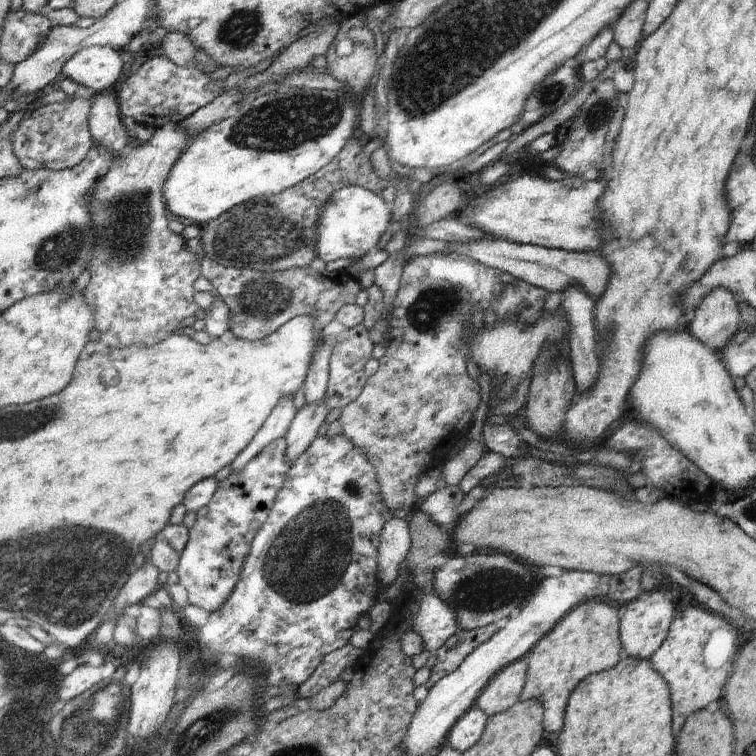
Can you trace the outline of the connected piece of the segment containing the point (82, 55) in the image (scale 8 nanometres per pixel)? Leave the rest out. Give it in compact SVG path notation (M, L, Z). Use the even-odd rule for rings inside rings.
M96 45L77 52L65 64L61 77L101 93L120 82L127 73L121 51Z

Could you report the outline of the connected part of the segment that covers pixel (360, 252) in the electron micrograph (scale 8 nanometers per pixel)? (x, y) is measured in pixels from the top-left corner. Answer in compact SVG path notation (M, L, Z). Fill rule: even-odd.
M352 185L333 194L323 210L318 226L318 257L325 262L341 258L361 259L374 252L383 234L389 230L392 208L385 200L370 189Z

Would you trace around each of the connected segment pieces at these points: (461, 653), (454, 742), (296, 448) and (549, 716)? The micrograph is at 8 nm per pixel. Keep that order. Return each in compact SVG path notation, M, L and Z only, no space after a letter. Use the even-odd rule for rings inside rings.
M505 618L473 631L457 630L457 634L453 634L445 646L435 652L436 664L431 669L426 688L433 689L445 676L455 672L467 660L467 656L477 650L477 646L481 646L483 642L493 638L501 628L505 628L508 620L509 618Z
M474 706L449 732L446 743L462 754L468 752L483 737L488 721L488 715L478 706Z
M323 400L314 404L308 403L298 410L297 417L286 437L286 458L291 465L297 461L297 458L301 457L301 454L307 452L318 438L317 432L327 420L329 412Z
M601 598L577 606L569 612L524 658L528 663L528 681L520 701L539 700L545 702L545 731L559 734L565 726L565 710L573 690L589 676L603 670L611 670L621 662L621 607Z

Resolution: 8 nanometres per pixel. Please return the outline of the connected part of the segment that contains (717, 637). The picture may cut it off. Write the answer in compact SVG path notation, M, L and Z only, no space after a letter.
M701 605L689 606L673 618L663 644L649 658L649 663L668 683L672 694L673 730L679 732L689 714L704 709L713 700L718 701L733 670L739 644L747 638L747 632L743 632L741 638L739 634L741 632L731 626L729 619Z

